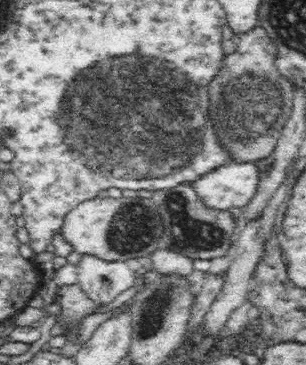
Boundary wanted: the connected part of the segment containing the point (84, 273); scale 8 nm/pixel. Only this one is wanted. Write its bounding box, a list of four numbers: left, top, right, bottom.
[75,255,136,307]

